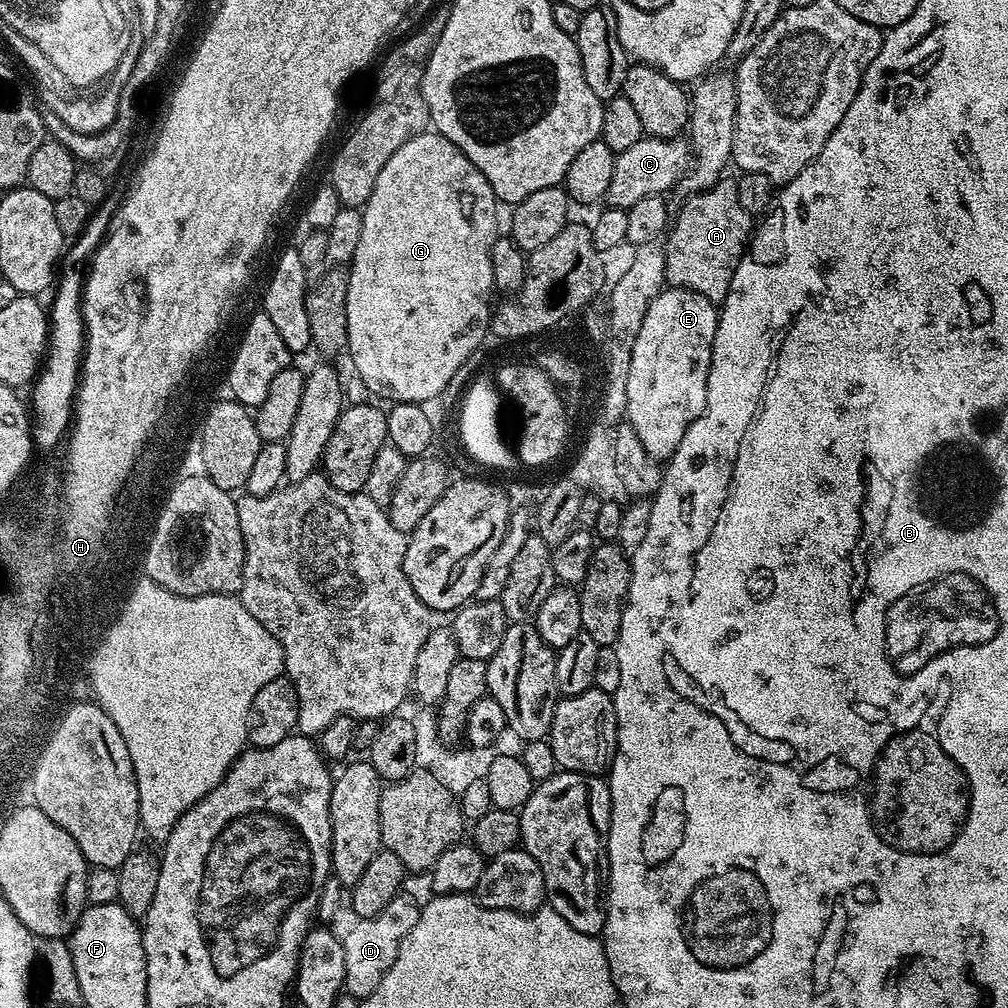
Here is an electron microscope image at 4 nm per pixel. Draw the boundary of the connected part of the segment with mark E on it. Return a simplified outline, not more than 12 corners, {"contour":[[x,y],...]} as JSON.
{"contour":[[668,286],[634,338],[626,420],[657,462],[704,413],[717,305]]}

